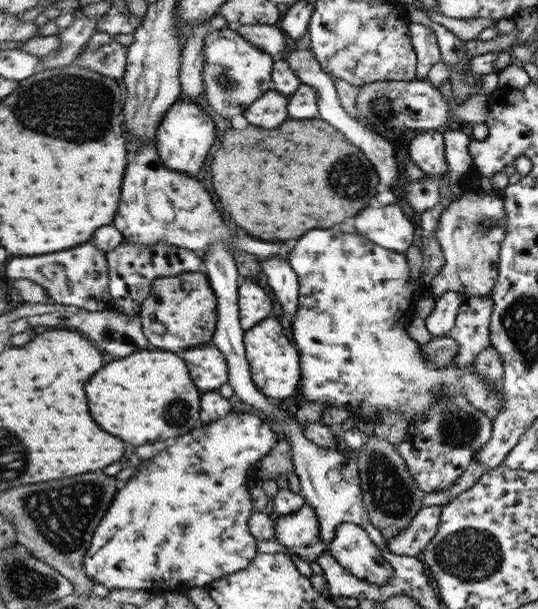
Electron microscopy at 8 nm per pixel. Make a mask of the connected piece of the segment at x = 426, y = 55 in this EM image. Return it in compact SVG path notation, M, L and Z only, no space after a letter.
M411 22L410 30L418 56L417 79L428 81L427 73L442 57L438 39L435 32L422 23Z

